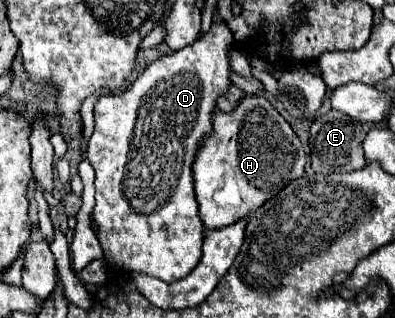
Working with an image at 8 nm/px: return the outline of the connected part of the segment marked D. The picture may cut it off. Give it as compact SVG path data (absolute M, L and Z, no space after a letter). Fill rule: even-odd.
M211 25L211 31L193 45L153 61L125 93L107 95L95 103L95 131L87 147L87 159L95 169L95 233L105 257L124 272L147 273L171 283L191 273L201 259L203 223L197 215L191 165L199 143L211 133L215 99L231 85L227 53L233 45L235 39L227 25Z

